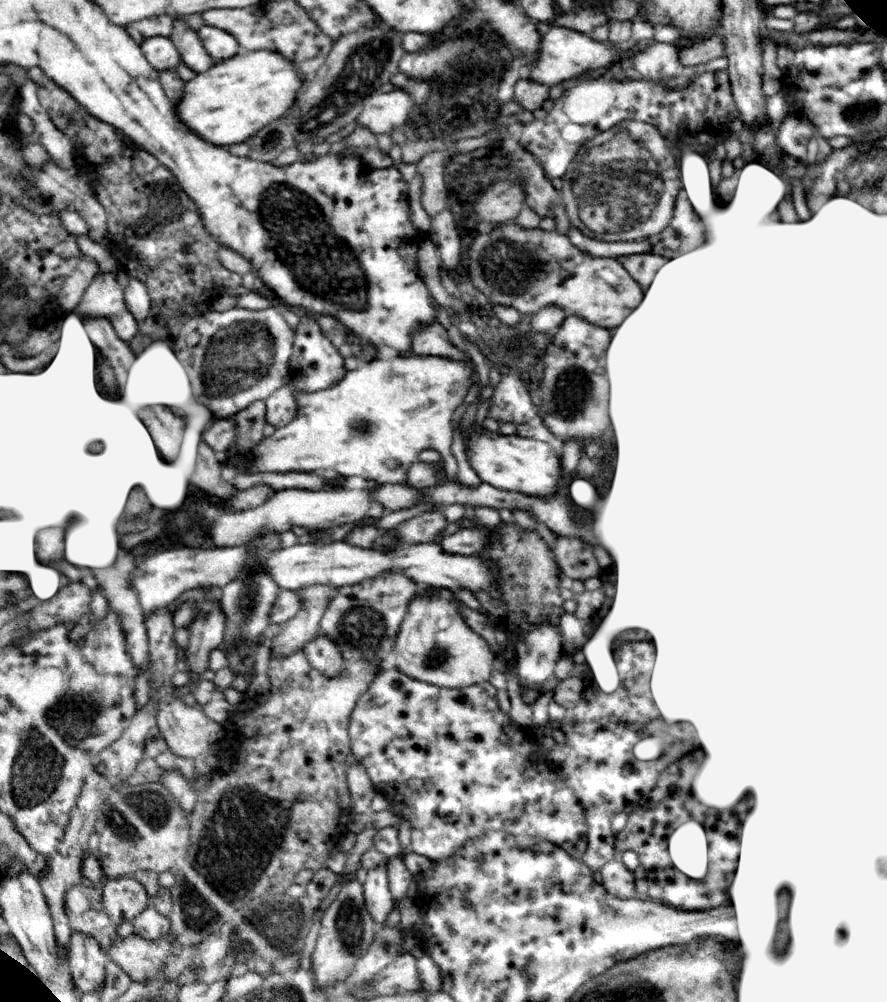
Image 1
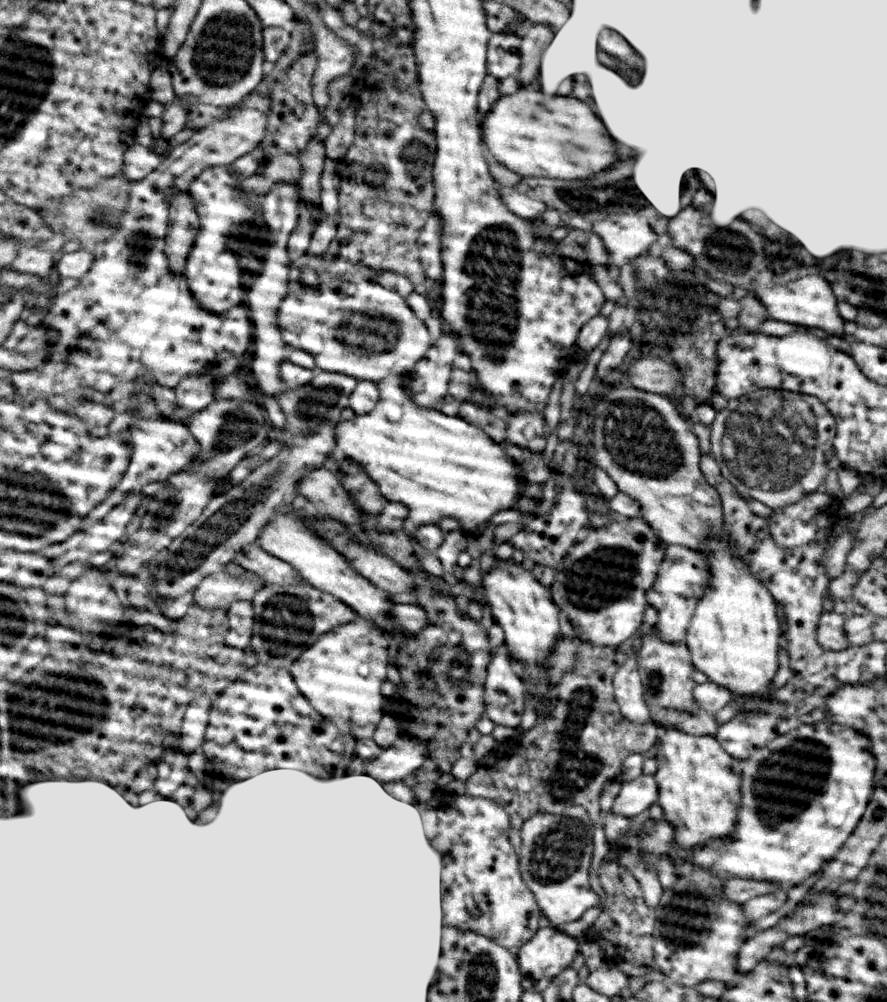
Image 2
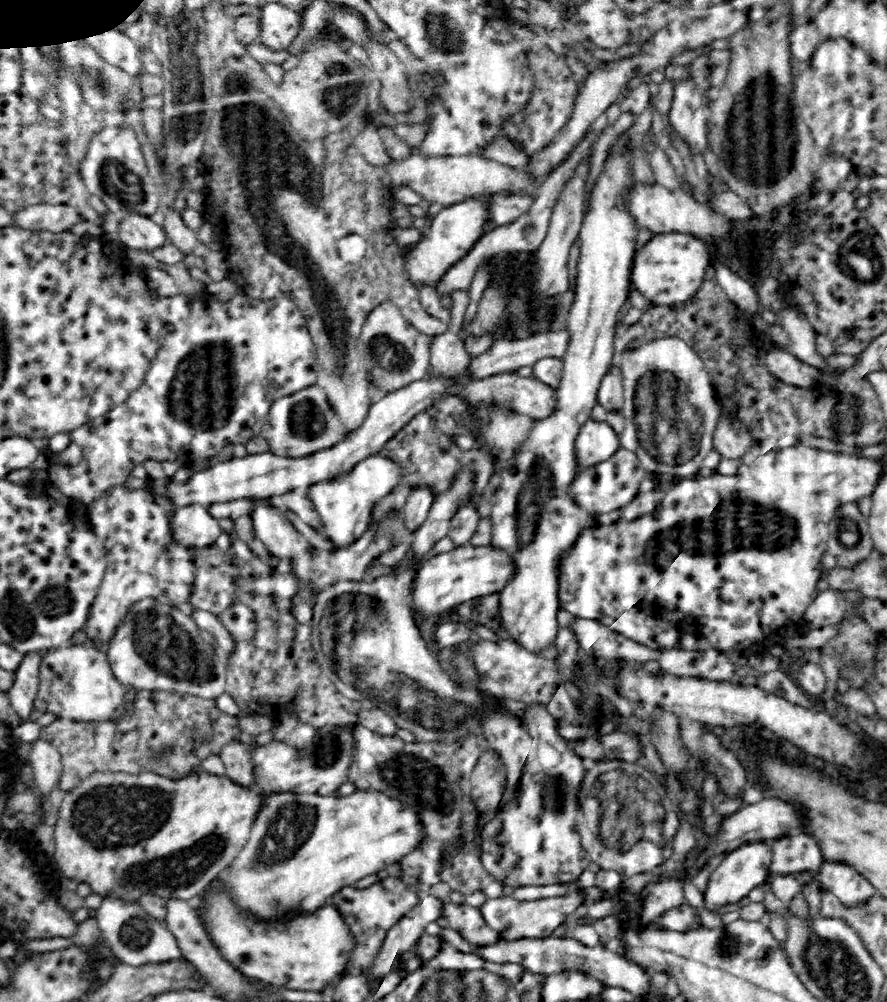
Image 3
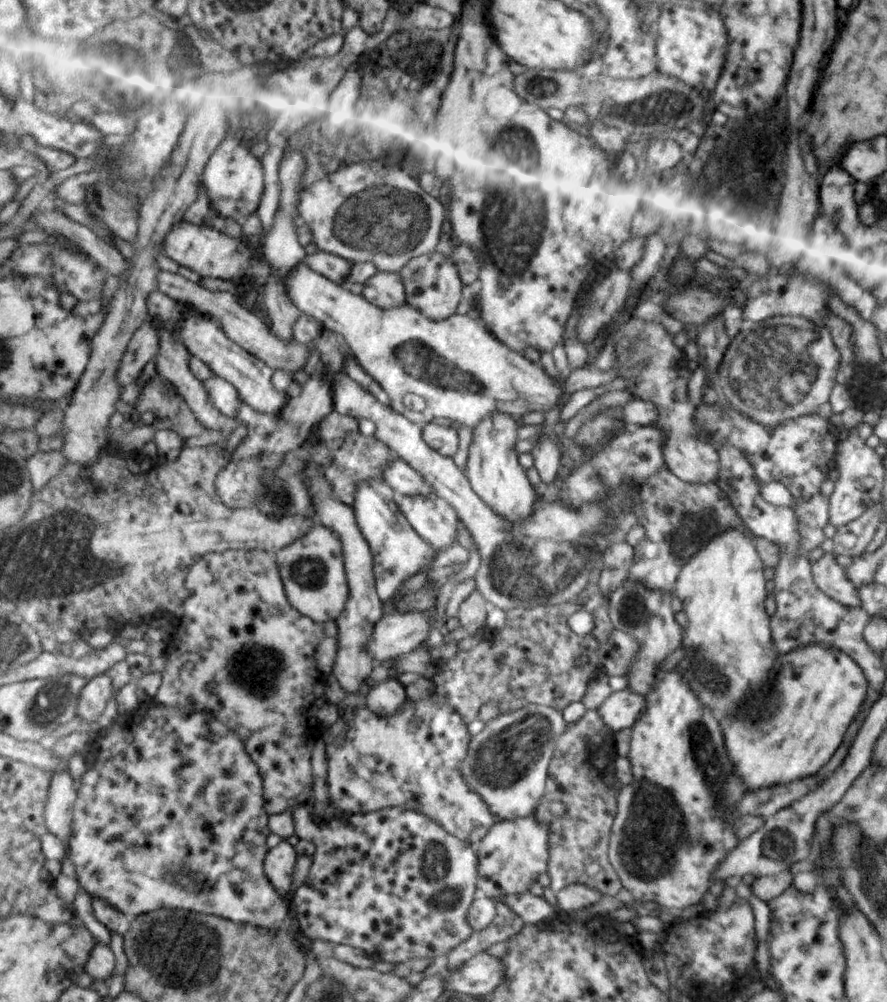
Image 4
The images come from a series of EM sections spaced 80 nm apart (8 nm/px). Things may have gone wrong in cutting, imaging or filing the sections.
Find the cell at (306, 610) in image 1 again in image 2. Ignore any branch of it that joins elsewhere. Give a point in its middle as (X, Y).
(222, 589)

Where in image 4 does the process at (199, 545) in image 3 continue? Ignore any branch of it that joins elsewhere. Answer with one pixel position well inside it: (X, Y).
(386, 699)

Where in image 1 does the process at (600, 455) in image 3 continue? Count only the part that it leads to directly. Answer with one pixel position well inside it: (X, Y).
(282, 405)

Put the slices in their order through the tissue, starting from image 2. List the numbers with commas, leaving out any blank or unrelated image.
2, 1, 4, 3

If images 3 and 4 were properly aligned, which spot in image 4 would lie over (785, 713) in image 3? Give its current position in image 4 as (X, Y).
(697, 186)

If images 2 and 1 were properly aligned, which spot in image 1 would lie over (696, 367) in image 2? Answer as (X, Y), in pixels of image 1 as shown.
(513, 175)

